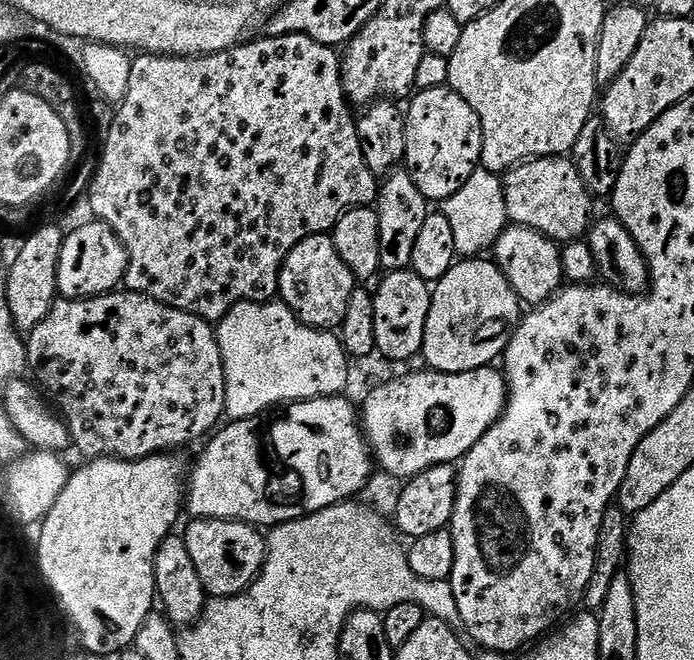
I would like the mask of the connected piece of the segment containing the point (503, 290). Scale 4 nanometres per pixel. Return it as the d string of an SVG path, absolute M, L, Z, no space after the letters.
M464 258L453 264L450 271L444 277L435 281L431 289L432 301L430 310L426 318L426 326L422 329L424 336L424 360L429 369L433 372L442 372L445 374L459 374L473 363L472 355L476 352L476 335L480 332L480 319L483 318L484 312L491 312L495 321L501 316L509 317L514 310L519 308L519 299L508 282L508 277L502 271L499 263L491 264L485 258Z

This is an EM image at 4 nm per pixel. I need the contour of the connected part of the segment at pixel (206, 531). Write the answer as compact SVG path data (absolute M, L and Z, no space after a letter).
M193 519L183 533L188 554L200 584L210 597L231 598L249 588L257 578L266 557L266 540L251 521Z

